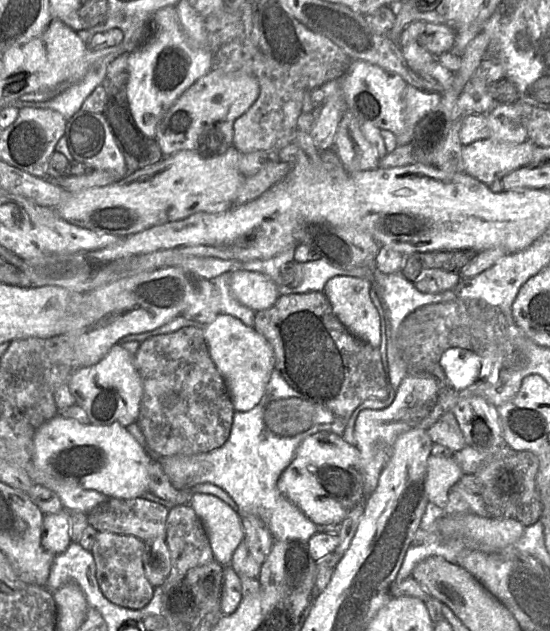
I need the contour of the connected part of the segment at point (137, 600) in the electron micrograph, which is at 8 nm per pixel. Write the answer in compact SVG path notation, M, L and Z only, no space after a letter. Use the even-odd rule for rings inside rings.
M98 531L90 550L96 566L96 578L103 595L112 603L132 610L145 607L152 599L153 585L144 572L144 541L132 535Z

